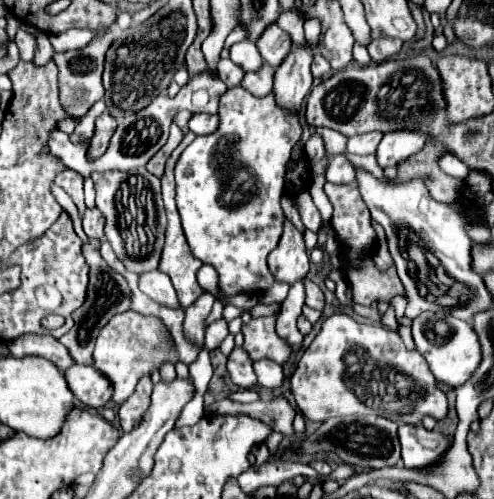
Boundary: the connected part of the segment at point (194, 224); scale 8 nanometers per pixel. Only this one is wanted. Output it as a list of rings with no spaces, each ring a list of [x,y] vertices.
[[[242,85],[228,89],[220,97],[218,109],[220,125],[214,133],[196,137],[180,155],[174,175],[176,175],[176,205],[182,219],[182,229],[188,239],[190,251],[202,263],[212,265],[220,275],[220,301],[226,305],[226,297],[243,291],[266,291],[274,283],[274,277],[266,265],[268,253],[278,245],[282,227],[284,227],[284,211],[280,199],[284,195],[284,177],[286,177],[286,161],[290,159],[290,151],[294,143],[302,135],[302,125],[298,113],[294,109],[282,109],[276,103],[274,91],[264,97],[248,95]]]

